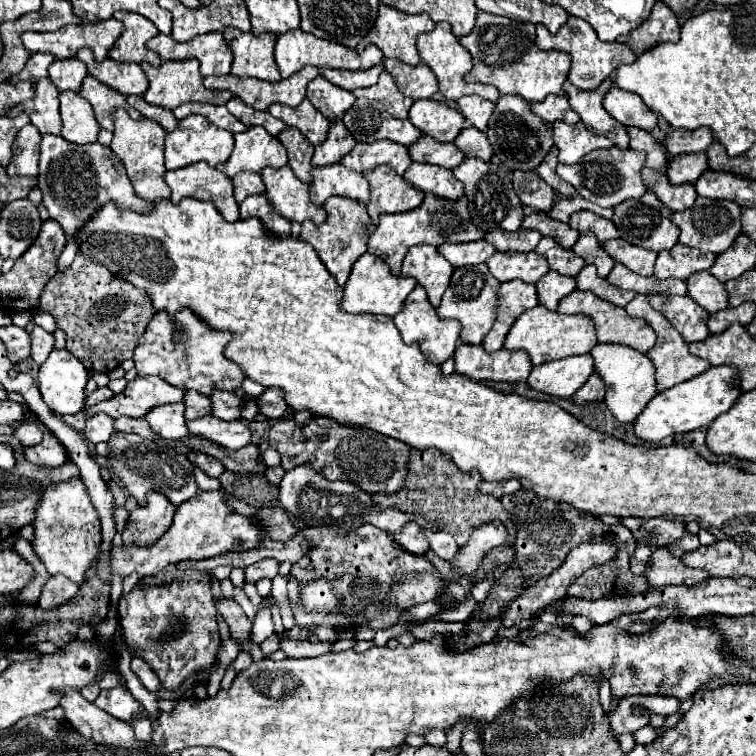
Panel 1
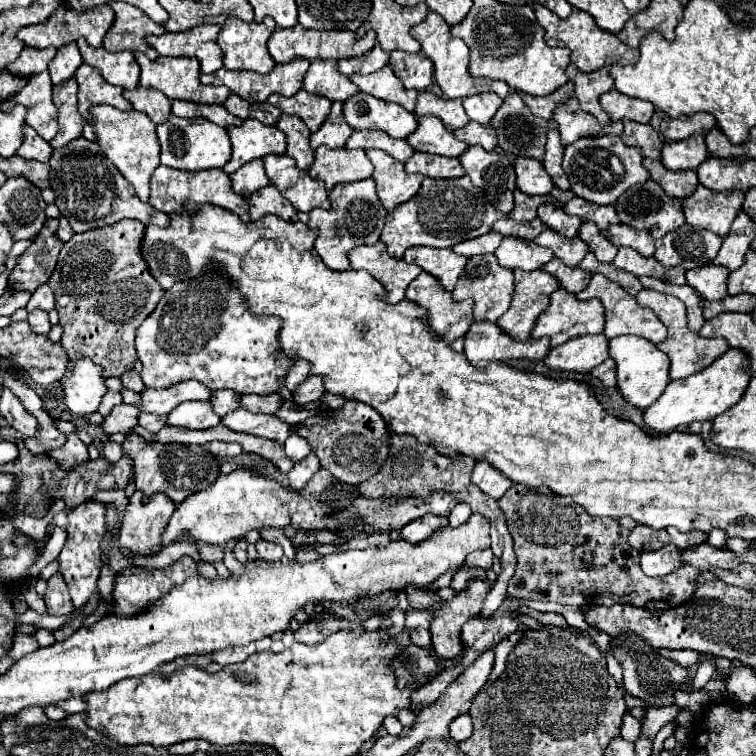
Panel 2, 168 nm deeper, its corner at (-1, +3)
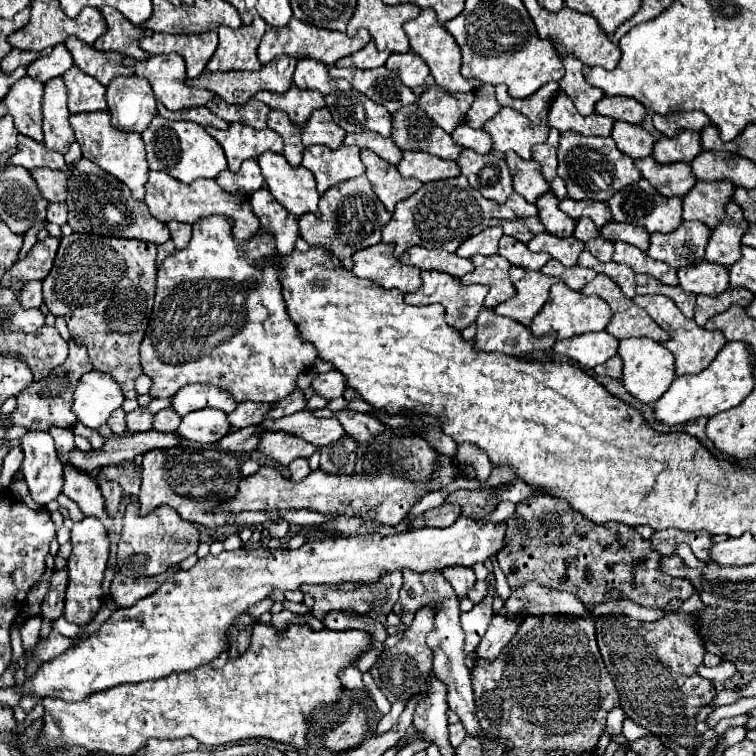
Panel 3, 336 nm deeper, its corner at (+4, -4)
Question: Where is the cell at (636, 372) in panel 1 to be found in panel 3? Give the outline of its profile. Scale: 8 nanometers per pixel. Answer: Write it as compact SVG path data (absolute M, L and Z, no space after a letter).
M651 338L619 340L619 356L623 360L621 384L633 398L637 398L643 404L649 404L649 406L655 404L667 392L671 382L675 380L675 366L673 366L675 358L671 356L671 352L667 352L667 348L653 342Z

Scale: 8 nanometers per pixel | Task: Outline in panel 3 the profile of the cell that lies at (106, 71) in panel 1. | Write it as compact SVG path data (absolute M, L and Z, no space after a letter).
M73 36L71 40L65 40L65 46L71 52L75 66L79 66L85 74L93 76L95 80L99 80L103 86L107 86L115 76L135 74L135 68L123 66L123 56L119 52L99 52Z

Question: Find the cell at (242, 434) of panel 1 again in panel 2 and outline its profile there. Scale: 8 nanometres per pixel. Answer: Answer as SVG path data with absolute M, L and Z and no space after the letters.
M238 409L222 417L222 425L226 425L232 431L242 431L266 439L276 439L280 443L286 441L288 435L296 431L294 423L286 423L278 419L276 415L262 415L262 413L250 413L246 409Z

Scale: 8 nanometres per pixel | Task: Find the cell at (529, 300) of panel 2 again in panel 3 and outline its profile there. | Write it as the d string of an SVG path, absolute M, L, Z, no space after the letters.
M515 266L509 270L509 276L517 290L517 296L507 304L497 306L495 314L513 318L523 326L529 326L533 318L539 314L539 310L543 308L543 304L547 302L549 288L559 280L545 276L543 272L529 272Z

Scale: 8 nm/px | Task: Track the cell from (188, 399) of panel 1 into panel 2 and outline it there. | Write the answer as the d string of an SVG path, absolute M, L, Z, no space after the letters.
M222 389L222 391L216 391L210 401L212 401L214 411L220 417L224 417L226 413L232 413L232 411L240 409L240 393L232 393L232 391L224 391Z

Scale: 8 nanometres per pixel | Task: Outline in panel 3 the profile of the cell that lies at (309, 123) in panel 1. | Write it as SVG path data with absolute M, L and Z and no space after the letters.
M291 86L291 90L285 94L273 94L263 90L263 92L257 92L255 98L273 110L283 110L289 116L289 120L299 128L305 126L305 122L311 118L315 110L321 110L325 106L323 94L299 90L295 86Z

